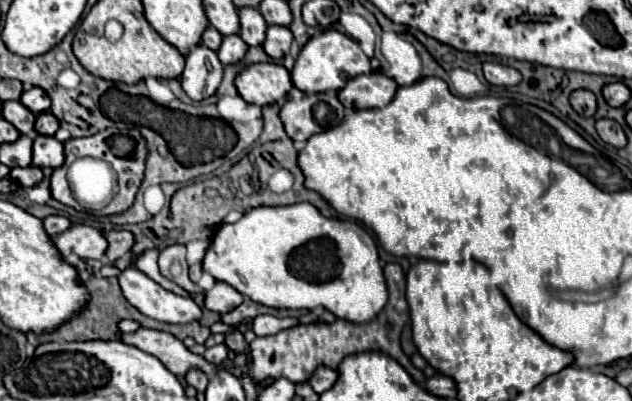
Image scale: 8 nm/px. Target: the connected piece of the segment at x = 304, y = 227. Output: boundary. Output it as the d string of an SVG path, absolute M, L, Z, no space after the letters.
M313 204L259 206L233 224L215 224L203 270L253 302L273 308L327 308L349 322L369 322L387 304L387 286L371 234L351 220L325 218Z

